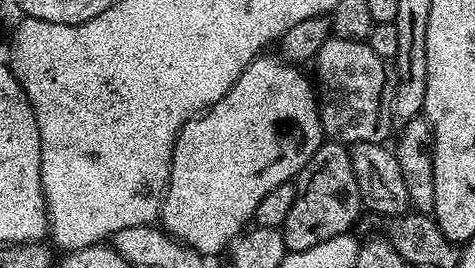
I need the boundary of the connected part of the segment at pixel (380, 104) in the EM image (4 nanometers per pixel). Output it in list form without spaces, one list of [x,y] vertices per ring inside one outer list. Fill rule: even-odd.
[[[332,35],[324,47],[320,47],[312,68],[316,78],[318,118],[322,120],[323,134],[331,142],[341,142],[347,147],[356,143],[389,142],[390,129],[395,128],[390,111],[395,82],[388,72],[387,61],[380,59],[369,43]]]

